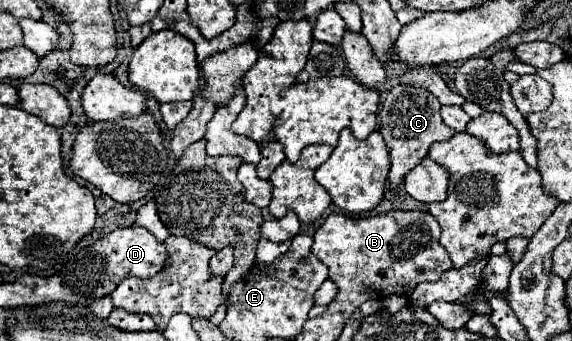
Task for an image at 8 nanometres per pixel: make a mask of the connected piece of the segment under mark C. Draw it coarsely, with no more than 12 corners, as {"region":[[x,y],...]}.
{"region":[[395,85],[379,109],[379,133],[391,157],[389,183],[455,131],[437,97]]}

